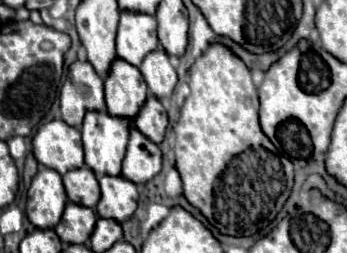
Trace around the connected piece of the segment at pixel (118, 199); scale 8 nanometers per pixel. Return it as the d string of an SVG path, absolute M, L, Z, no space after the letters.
M100 176L102 198L96 206L98 218L110 218L118 224L132 218L138 204L138 188L134 182L128 182L122 176Z

